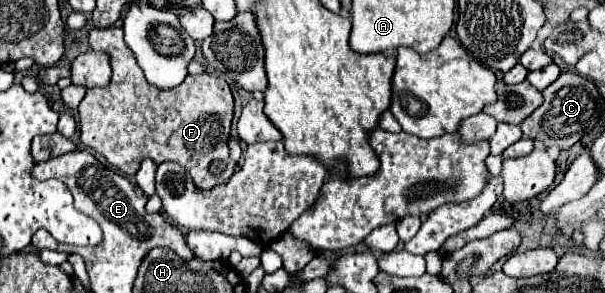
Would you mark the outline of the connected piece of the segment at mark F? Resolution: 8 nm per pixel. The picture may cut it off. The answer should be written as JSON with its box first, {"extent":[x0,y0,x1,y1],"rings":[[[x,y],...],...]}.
{"extent":[79,26,235,190],"rings":[[[109,26],[109,28],[93,28],[89,32],[89,44],[93,50],[105,50],[111,54],[111,82],[105,88],[95,88],[85,94],[85,98],[79,104],[79,132],[81,142],[103,154],[109,164],[119,168],[123,174],[133,176],[139,170],[141,158],[151,158],[153,162],[165,162],[173,160],[189,170],[193,176],[197,188],[211,190],[217,184],[223,184],[231,178],[235,172],[235,162],[229,156],[229,130],[233,120],[233,94],[229,84],[221,78],[205,70],[199,76],[187,76],[183,84],[171,88],[171,90],[159,90],[157,86],[151,86],[141,70],[141,66],[135,62],[135,54],[125,46],[123,40],[123,28],[121,26]]]}

